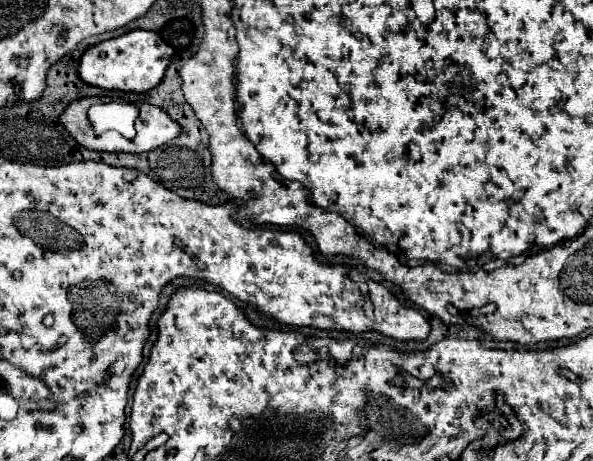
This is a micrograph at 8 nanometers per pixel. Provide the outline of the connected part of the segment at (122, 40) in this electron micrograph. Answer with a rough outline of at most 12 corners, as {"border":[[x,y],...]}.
{"border":[[156,32],[90,46],[84,84],[148,92],[174,58]]}

